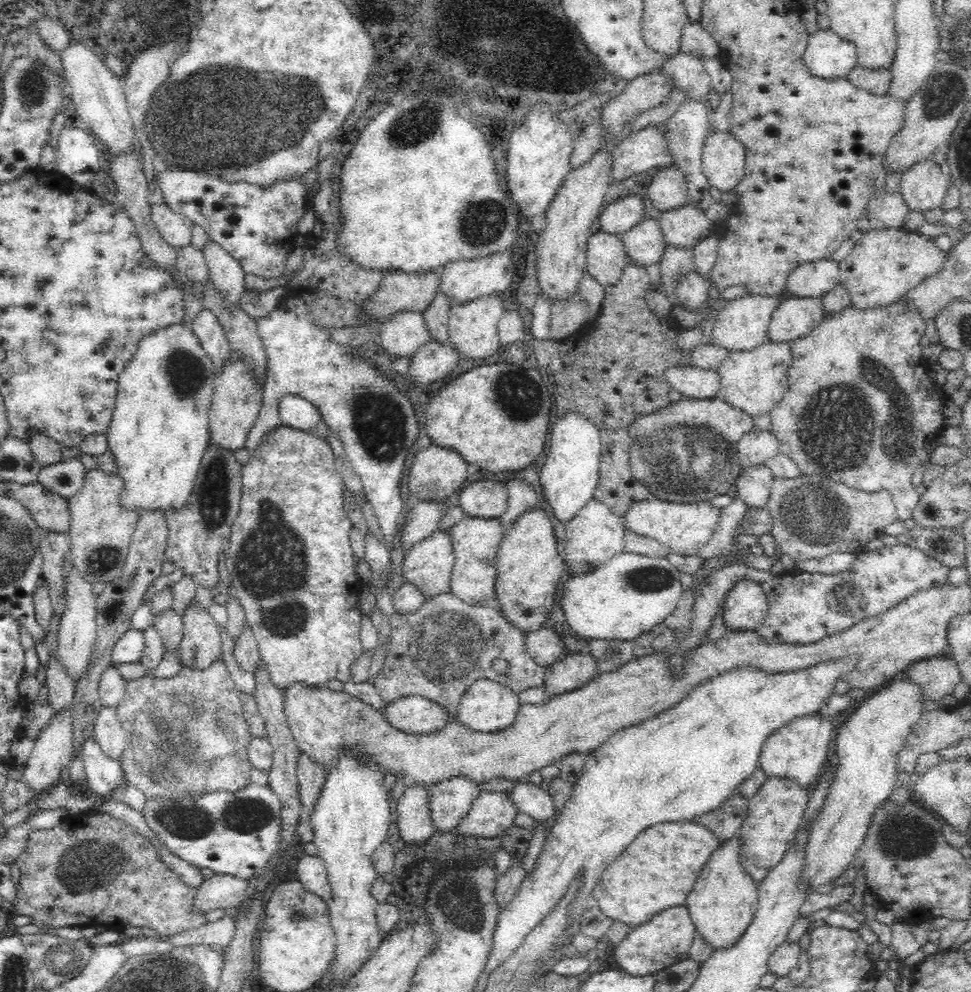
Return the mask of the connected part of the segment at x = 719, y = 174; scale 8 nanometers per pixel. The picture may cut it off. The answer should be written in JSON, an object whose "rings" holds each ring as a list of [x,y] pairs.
{"rings":[[[730,130],[709,134],[702,154],[702,171],[710,186],[722,192],[737,186],[745,170],[746,147]]]}

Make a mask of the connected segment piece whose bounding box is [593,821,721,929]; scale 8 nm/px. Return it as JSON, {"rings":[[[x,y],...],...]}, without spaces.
{"rings":[[[690,821],[650,826],[606,868],[593,893],[594,904],[613,922],[627,924],[632,929],[661,910],[685,905],[700,869],[720,845],[721,841],[710,830]]]}

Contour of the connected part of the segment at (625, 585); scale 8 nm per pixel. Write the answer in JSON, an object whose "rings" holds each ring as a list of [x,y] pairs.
{"rings":[[[622,552],[620,554],[614,555],[608,562],[605,562],[602,566],[599,566],[597,569],[587,573],[572,574],[572,578],[567,580],[563,584],[563,589],[560,591],[561,595],[559,605],[564,613],[565,623],[571,628],[570,632],[582,636],[589,640],[592,639],[604,639],[604,640],[633,640],[641,632],[651,629],[652,626],[657,625],[664,621],[664,619],[674,610],[676,602],[680,600],[680,593],[682,592],[682,586],[680,585],[680,576],[681,570],[674,566],[668,558],[656,558],[651,556],[644,556],[642,554],[636,554],[632,552]]]}

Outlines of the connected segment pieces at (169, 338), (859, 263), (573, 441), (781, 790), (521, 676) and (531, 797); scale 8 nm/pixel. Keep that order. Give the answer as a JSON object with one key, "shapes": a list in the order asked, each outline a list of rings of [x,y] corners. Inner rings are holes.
{"shapes":[[[[174,324],[166,326],[166,328],[158,328],[152,330],[150,334],[146,334],[144,338],[138,340],[138,346],[132,353],[130,360],[126,363],[124,370],[118,375],[118,392],[116,400],[116,409],[113,415],[113,420],[110,423],[109,429],[106,430],[108,435],[108,449],[114,453],[116,463],[118,463],[117,473],[126,481],[126,490],[122,492],[122,505],[131,509],[138,509],[140,514],[144,509],[160,508],[166,512],[170,507],[179,509],[190,496],[194,479],[196,478],[202,455],[204,454],[207,442],[210,439],[209,429],[209,409],[212,403],[212,397],[215,385],[215,368],[212,363],[212,357],[204,350],[193,332],[191,326],[186,324]]],[[[902,227],[888,229],[870,229],[852,246],[848,257],[839,264],[839,281],[848,288],[855,308],[884,307],[908,296],[910,290],[915,290],[919,284],[931,277],[936,277],[946,265],[948,251],[944,251],[930,239],[926,239],[916,231]]],[[[566,412],[551,424],[549,431],[550,450],[541,466],[539,477],[554,516],[565,524],[594,497],[598,486],[602,441],[596,425],[578,412]]],[[[767,777],[760,789],[748,799],[748,814],[737,835],[742,839],[742,852],[740,852],[742,866],[757,884],[762,882],[770,870],[782,860],[786,849],[792,844],[795,832],[798,831],[804,818],[810,794],[811,790],[799,786],[798,782],[790,778]]],[[[447,592],[430,597],[414,612],[389,616],[391,631],[389,647],[382,668],[371,680],[382,700],[388,705],[399,698],[420,695],[438,703],[450,713],[451,720],[456,720],[458,705],[462,694],[474,681],[487,678],[502,683],[515,693],[522,690],[544,686],[545,667],[540,666],[525,647],[525,633],[514,626],[510,619],[504,617],[499,606],[470,606],[460,600],[454,593]],[[502,657],[510,662],[510,673],[499,675],[490,667],[493,658]]],[[[529,780],[514,784],[509,792],[519,812],[528,814],[536,821],[550,821],[557,814],[553,797],[543,790],[542,785],[533,784]]]]}

